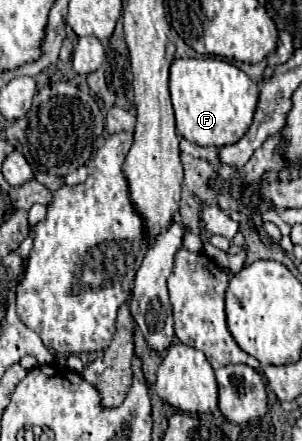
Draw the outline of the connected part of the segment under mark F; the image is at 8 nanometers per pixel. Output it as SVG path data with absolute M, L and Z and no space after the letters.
M178 58L170 68L170 94L176 114L176 130L192 144L198 146L226 146L238 142L248 126L258 102L258 86L236 66L218 58Z

